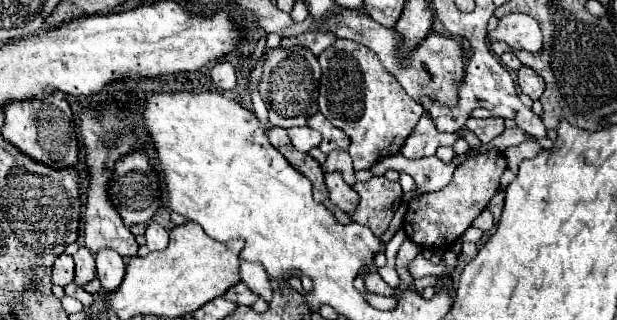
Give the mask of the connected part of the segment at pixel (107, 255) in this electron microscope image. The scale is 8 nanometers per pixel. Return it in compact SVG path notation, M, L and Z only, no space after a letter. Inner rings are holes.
M102 248L96 252L96 276L100 278L104 290L112 292L114 288L118 288L124 272L126 272L126 264L118 252L110 248Z

